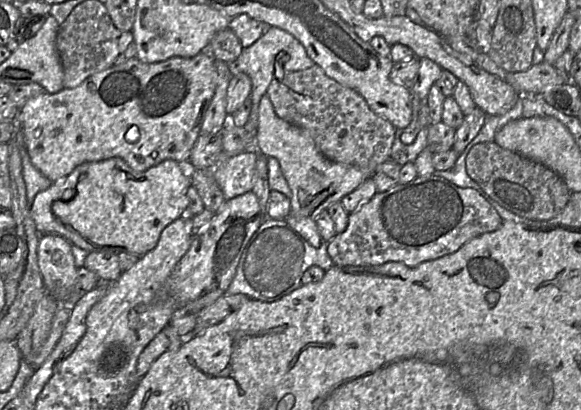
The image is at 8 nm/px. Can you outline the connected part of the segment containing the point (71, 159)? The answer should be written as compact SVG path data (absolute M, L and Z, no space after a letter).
M208 50L192 58L171 57L156 63L144 63L134 57L93 74L75 88L64 87L54 94L44 91L31 98L19 110L16 122L23 130L32 164L52 182L64 179L82 163L113 157L123 159L138 172L167 159L177 161L190 170L190 153L200 136L217 84L214 60Z

